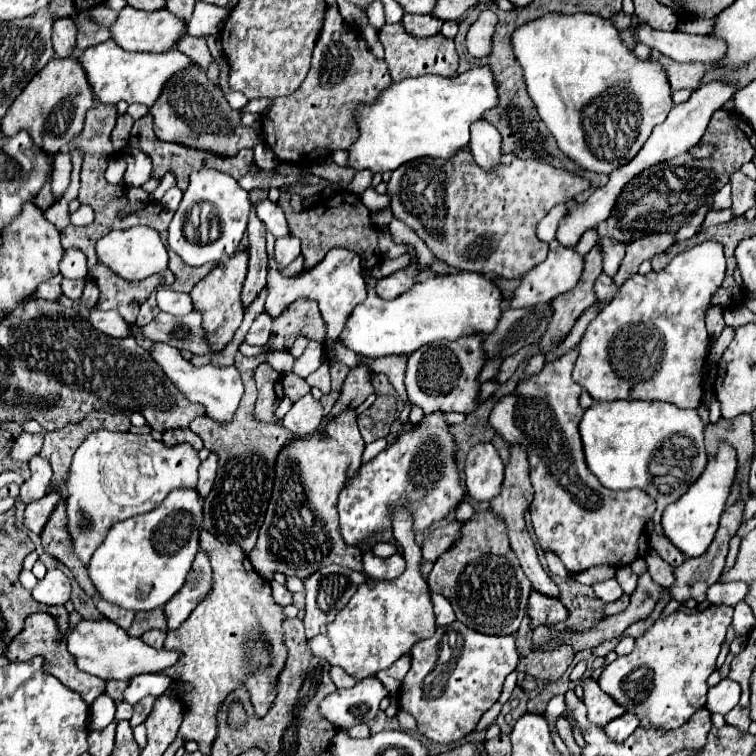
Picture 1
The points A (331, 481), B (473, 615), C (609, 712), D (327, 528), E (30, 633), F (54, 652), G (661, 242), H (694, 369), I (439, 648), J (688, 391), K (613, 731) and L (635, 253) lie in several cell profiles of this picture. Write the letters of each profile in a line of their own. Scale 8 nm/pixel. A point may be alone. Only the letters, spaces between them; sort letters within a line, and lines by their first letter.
A D
B
C
E F
G L
H J
I
K

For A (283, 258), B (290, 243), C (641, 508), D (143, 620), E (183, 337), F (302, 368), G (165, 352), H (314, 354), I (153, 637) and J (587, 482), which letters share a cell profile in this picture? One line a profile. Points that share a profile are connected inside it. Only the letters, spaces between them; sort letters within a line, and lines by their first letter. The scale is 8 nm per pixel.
A B
C J
D
E
F H
G
I

